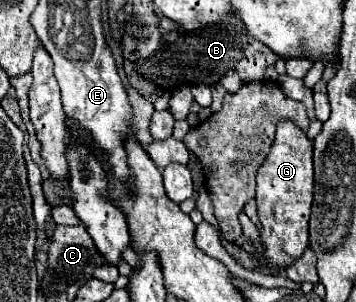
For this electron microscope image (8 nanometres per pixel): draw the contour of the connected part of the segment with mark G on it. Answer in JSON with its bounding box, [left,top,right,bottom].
[255,121,313,269]

